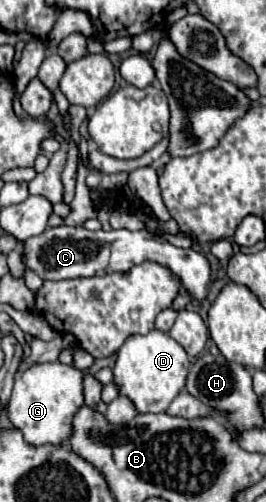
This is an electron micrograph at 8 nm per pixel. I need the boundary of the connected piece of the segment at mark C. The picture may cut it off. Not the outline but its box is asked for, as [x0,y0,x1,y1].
[22,225,210,299]

